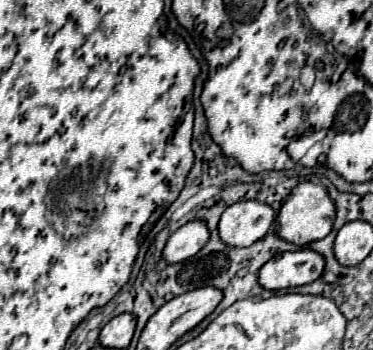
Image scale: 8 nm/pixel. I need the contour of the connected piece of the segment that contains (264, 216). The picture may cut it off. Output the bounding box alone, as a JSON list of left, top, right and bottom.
[219,200,275,246]

